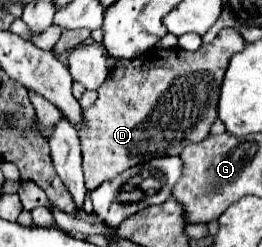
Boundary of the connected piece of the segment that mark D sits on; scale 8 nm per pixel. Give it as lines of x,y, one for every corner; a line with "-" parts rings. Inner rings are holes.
223,29
211,43
201,45
193,53
177,47
153,47
137,59
119,61
99,87
99,99
89,109
83,109
83,115
87,115
87,131
79,131
79,141
83,151
85,187
93,191
103,181
109,181
125,169
143,163
145,157
179,155
189,143
203,141
209,135
211,123
217,119
217,99
229,59
243,49
243,37
231,29

